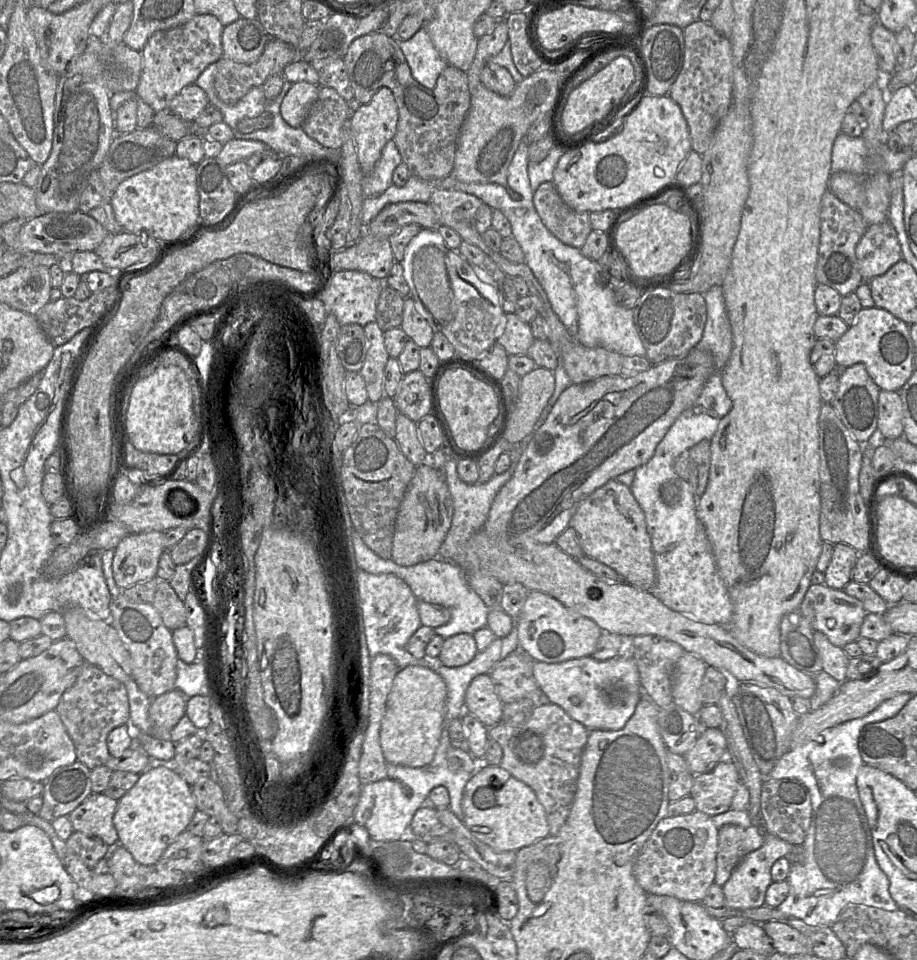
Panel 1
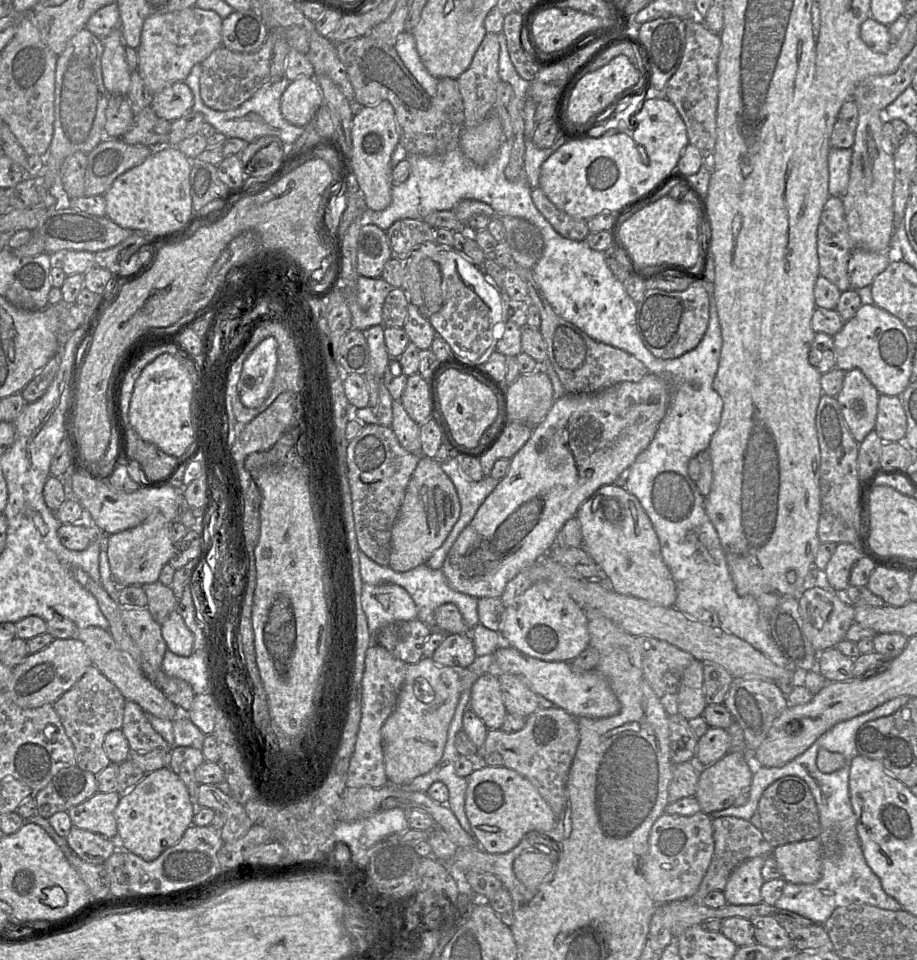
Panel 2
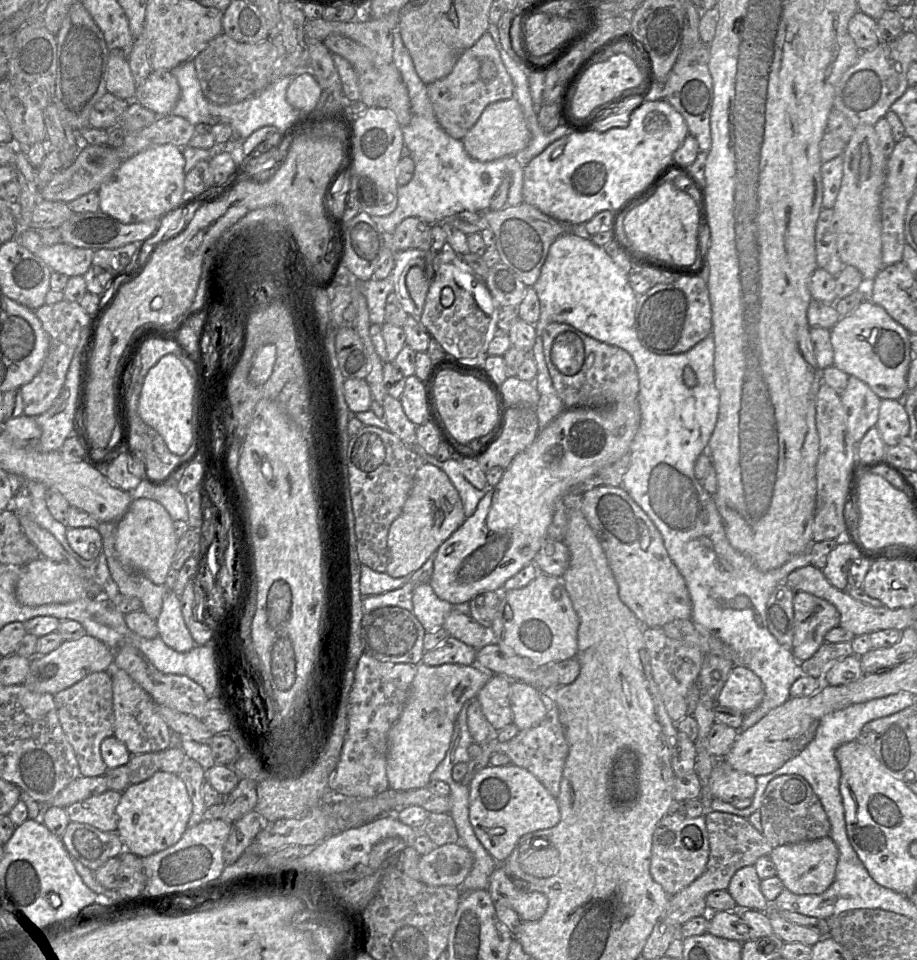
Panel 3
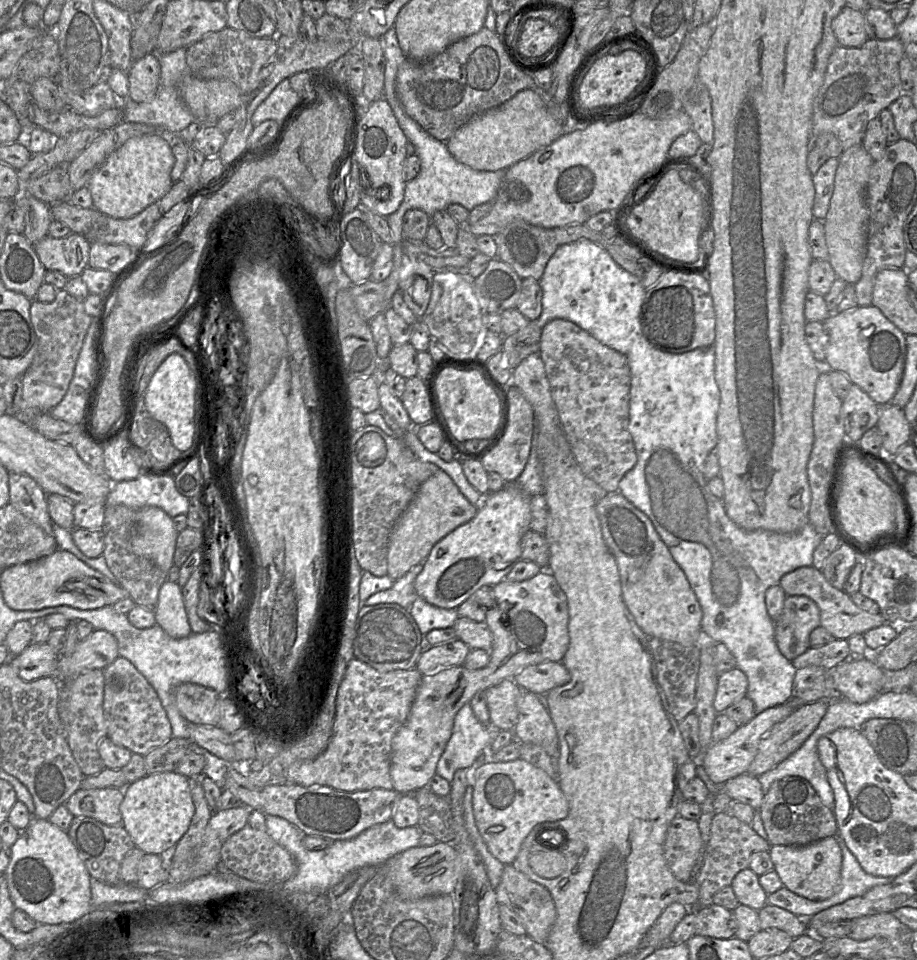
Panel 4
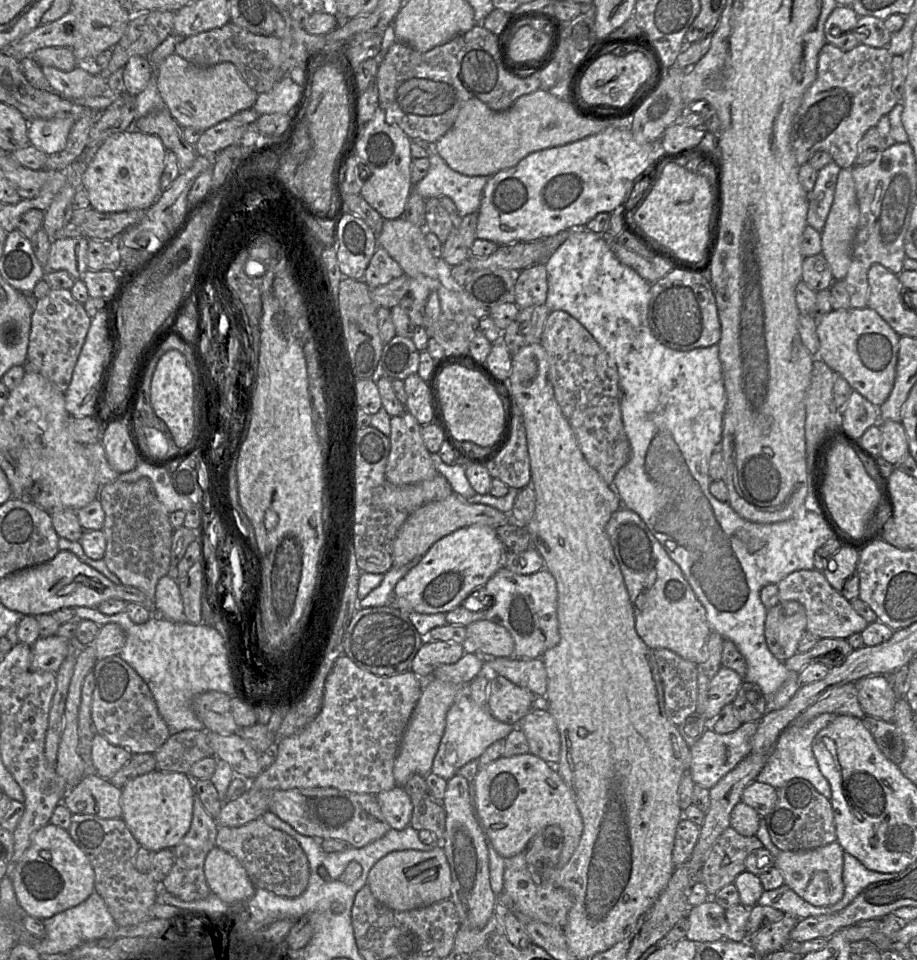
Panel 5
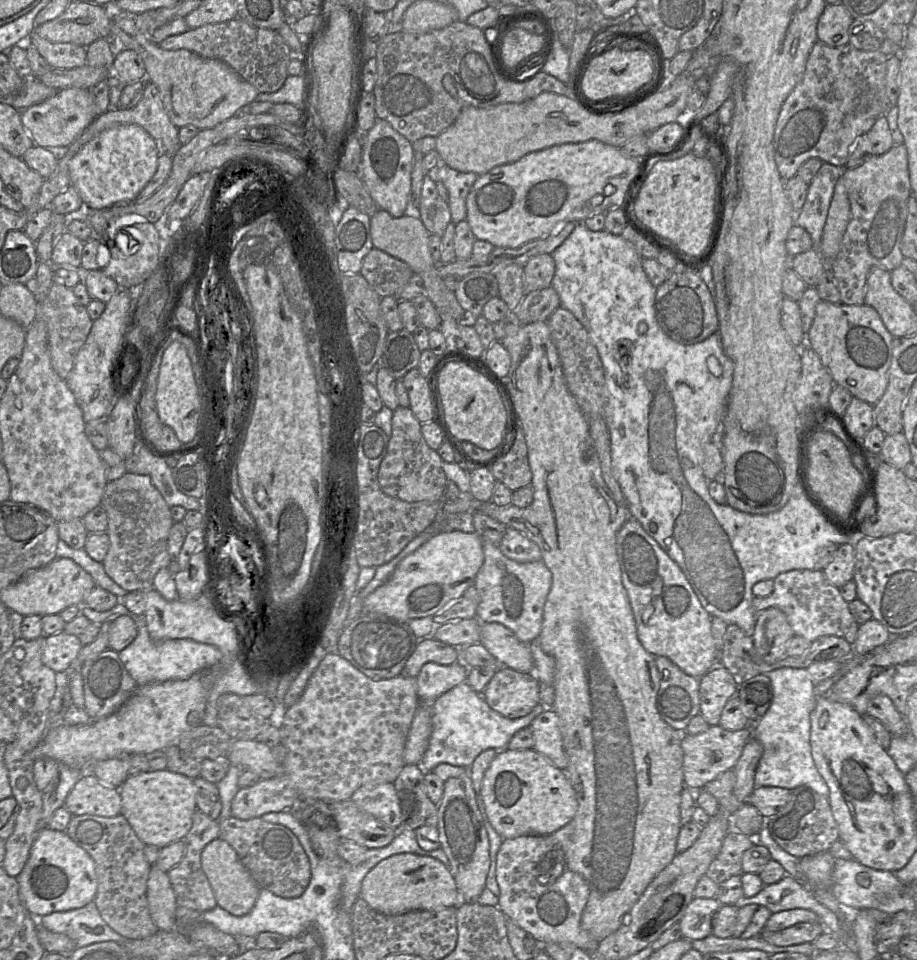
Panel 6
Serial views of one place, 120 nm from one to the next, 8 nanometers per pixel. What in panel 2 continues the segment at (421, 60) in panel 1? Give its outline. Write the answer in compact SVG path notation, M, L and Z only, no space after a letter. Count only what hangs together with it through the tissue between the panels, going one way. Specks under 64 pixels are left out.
M403 31L397 37L395 49L404 65L430 96L437 93L438 80L423 65L412 32Z

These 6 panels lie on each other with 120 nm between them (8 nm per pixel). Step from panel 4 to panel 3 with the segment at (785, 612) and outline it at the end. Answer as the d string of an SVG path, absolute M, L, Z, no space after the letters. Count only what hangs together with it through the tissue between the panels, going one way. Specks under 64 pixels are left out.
M795 592L792 653L798 662L812 657L825 642L826 633L838 627L840 614L828 601L807 592Z

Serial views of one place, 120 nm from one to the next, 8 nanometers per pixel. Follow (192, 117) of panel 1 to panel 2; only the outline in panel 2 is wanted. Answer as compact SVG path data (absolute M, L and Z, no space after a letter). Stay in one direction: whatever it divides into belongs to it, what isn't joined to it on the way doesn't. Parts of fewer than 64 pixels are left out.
M175 82L153 94L150 107L154 113L170 122L190 112L193 93L185 82Z

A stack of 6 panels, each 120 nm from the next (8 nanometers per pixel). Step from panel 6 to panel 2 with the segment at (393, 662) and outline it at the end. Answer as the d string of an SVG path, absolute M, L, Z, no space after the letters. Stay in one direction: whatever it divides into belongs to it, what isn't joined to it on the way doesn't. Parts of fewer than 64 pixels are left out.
M419 619L396 621L382 627L377 643L406 664L415 664L423 657L423 646L431 629Z

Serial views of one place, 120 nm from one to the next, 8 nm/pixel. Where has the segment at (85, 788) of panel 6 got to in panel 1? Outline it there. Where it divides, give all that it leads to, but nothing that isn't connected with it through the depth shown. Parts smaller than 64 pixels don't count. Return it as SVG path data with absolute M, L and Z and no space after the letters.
M92 793L83 803L74 809L68 817L74 831L80 832L95 840L101 840L108 847L113 848L118 845L118 834L113 825L113 816L117 806L117 800L108 797L103 793Z

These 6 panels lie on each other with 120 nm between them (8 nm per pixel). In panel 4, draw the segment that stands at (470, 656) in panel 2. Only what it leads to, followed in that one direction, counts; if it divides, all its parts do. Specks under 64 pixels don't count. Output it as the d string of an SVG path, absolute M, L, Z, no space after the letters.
M452 639L431 646L421 653L416 662L416 668L423 674L433 673L441 668L460 666L470 652L470 647L461 639Z

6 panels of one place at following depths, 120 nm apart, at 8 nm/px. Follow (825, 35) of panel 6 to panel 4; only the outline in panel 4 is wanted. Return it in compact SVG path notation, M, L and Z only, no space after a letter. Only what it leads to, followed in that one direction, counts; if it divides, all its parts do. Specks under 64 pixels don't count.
M850 6L842 8L833 19L831 28L840 46L860 47L869 39L864 12Z

